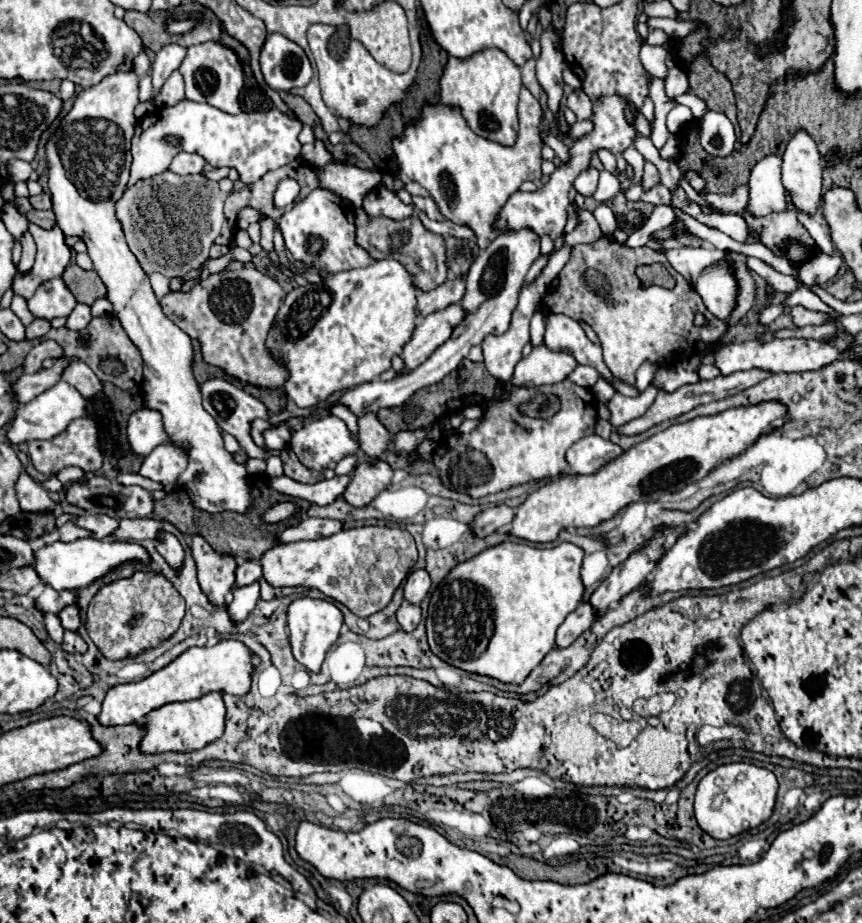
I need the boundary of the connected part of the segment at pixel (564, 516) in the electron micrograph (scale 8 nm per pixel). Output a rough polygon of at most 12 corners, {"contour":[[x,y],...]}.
{"contour":[[762,402],[674,424],[516,508],[540,544],[680,492],[786,420]]}

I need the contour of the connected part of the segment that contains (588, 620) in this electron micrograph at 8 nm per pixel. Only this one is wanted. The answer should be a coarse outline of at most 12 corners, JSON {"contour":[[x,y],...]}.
{"contour":[[582,602],[558,628],[556,648],[570,646],[594,622]]}

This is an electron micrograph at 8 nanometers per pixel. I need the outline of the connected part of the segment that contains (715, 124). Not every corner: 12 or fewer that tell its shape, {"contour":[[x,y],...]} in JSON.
{"contour":[[722,112],[702,118],[702,148],[728,156],[736,134]]}

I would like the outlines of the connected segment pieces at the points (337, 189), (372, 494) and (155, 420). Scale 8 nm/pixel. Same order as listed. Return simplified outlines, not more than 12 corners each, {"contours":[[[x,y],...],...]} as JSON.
{"contours":[[[348,164],[314,168],[320,188],[362,206],[382,174]],[[384,460],[358,464],[342,498],[368,506],[390,484]],[[142,408],[128,418],[128,442],[148,456],[168,440],[162,416]]]}

